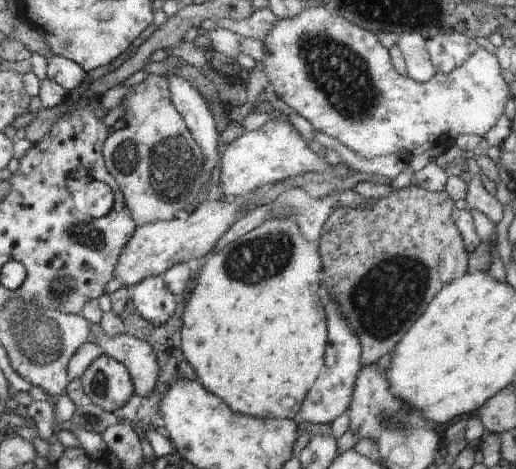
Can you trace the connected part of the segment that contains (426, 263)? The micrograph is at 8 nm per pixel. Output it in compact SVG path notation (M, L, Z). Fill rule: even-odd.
M410 185L376 200L373 208L335 208L322 226L318 244L323 266L319 290L321 301L325 304L333 298L339 304L343 318L353 326L351 330L361 342L361 363L367 366L378 363L397 347L409 328L425 314L429 302L449 282L468 272L469 261L463 238L451 222L454 201L444 191L431 193Z

